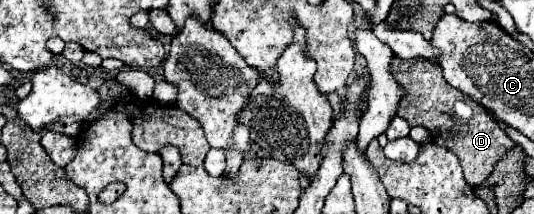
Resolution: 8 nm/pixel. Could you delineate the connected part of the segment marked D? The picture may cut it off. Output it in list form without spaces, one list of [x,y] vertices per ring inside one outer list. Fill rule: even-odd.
[[[392,59],[392,75],[404,87],[406,95],[400,101],[398,115],[410,123],[410,127],[422,125],[428,129],[432,141],[456,153],[464,169],[468,185],[478,187],[494,169],[494,165],[518,143],[512,141],[504,129],[474,101],[468,101],[458,89],[452,89],[442,77],[438,63],[424,59]]]

